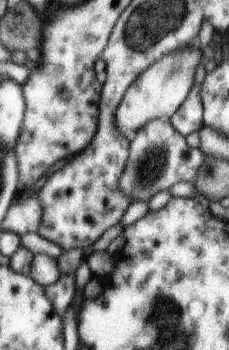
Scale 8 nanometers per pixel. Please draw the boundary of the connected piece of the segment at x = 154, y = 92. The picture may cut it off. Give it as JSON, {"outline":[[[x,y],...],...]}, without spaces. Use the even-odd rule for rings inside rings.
{"outline":[[[193,44],[186,49],[178,49],[160,57],[144,72],[140,72],[126,89],[124,99],[118,104],[116,111],[118,133],[122,133],[130,141],[138,129],[148,124],[150,120],[158,118],[169,120],[188,95],[195,71],[202,63],[202,59],[203,51],[198,45]]]}

